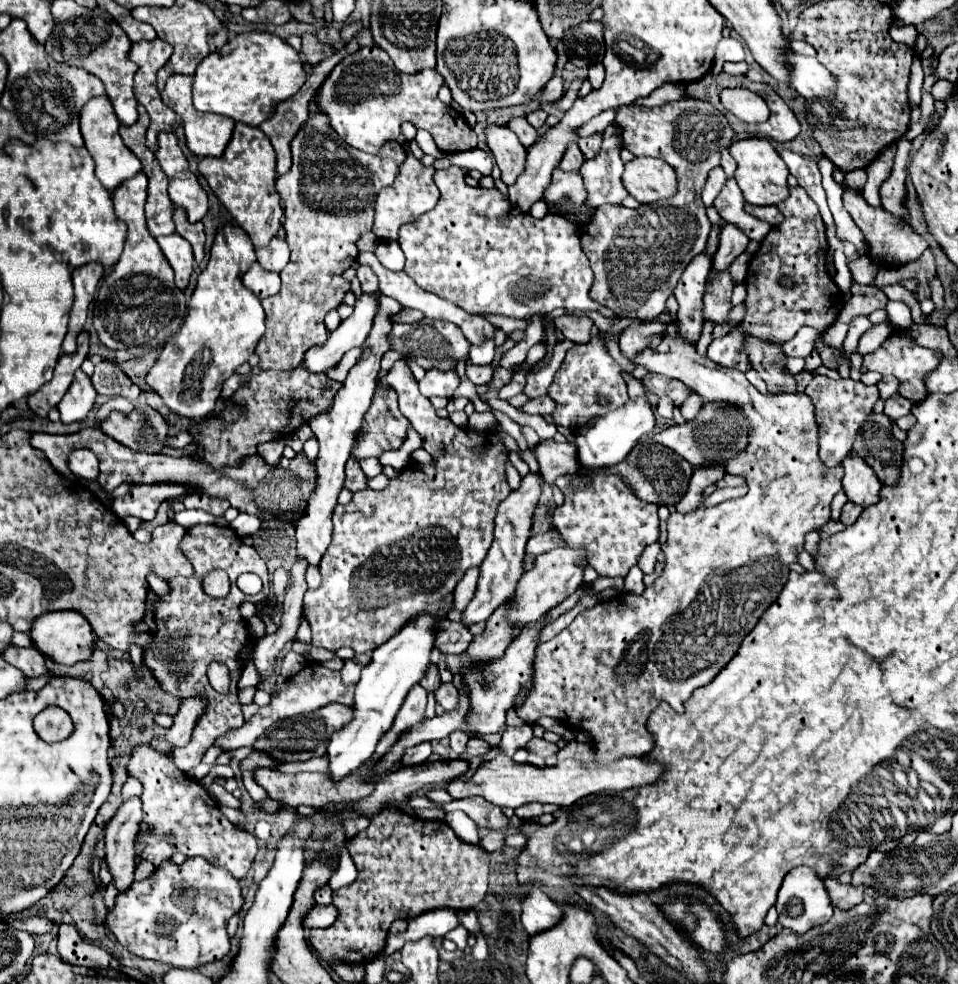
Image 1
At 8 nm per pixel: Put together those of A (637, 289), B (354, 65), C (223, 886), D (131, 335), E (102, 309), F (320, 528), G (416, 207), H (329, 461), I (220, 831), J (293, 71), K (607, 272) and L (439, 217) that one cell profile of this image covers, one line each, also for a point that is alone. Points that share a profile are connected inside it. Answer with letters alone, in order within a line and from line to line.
A K
B
C
D E
F H
G
I
J
L

